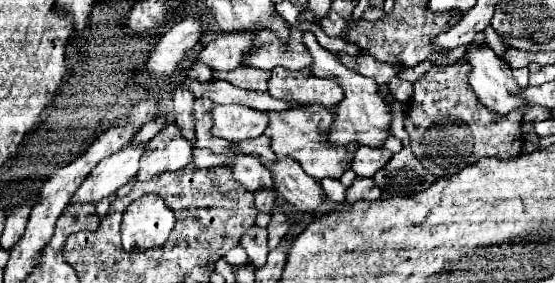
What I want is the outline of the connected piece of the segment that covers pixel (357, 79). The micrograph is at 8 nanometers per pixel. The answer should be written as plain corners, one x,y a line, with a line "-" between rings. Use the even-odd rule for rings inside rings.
305,33
305,39
303,43
307,45
311,57
313,57
313,67
311,67
311,73
315,77
323,77
323,79
333,79
333,81
339,81
339,85
343,87
345,91
345,97
343,101
337,105
335,109
335,121
331,125
331,131
329,131
329,141
337,143
337,145
347,145
347,143
357,143
357,145
367,145
367,147
373,147
373,149
379,149
385,139
389,137
389,127
391,127
391,103
393,103
393,97
387,97
387,95
381,95
379,91
379,85
375,79
369,79
369,77
363,77
359,75
357,71
345,67
331,51
323,49
315,35
313,33

